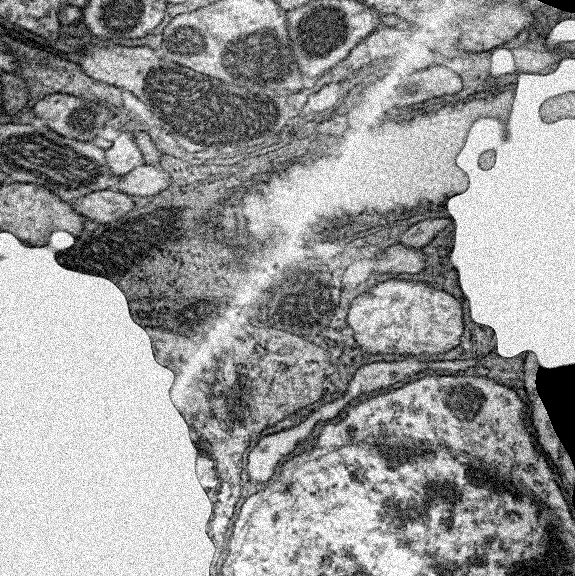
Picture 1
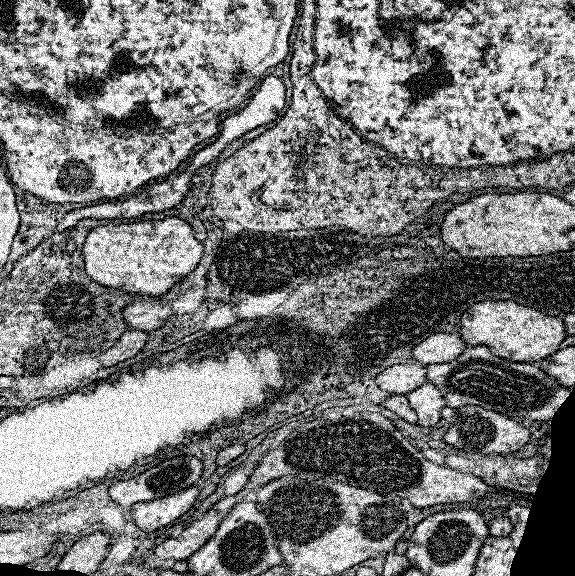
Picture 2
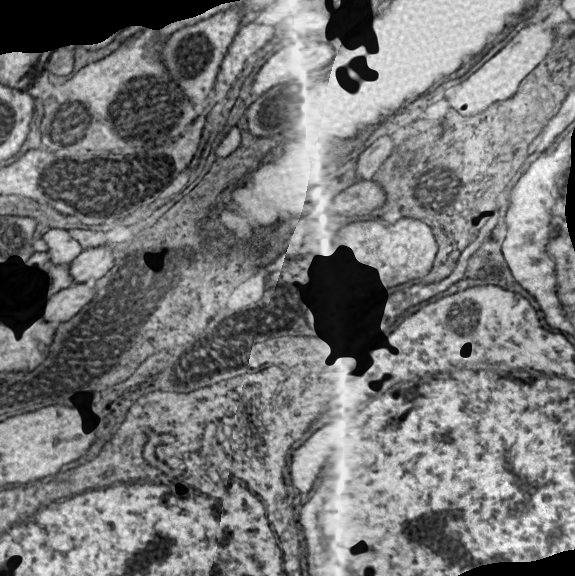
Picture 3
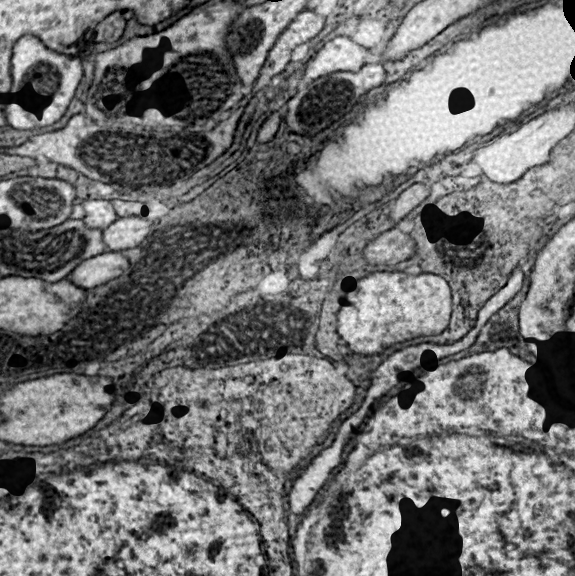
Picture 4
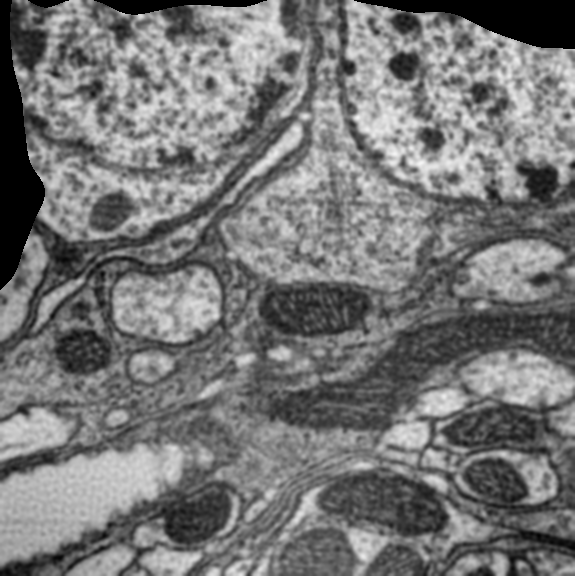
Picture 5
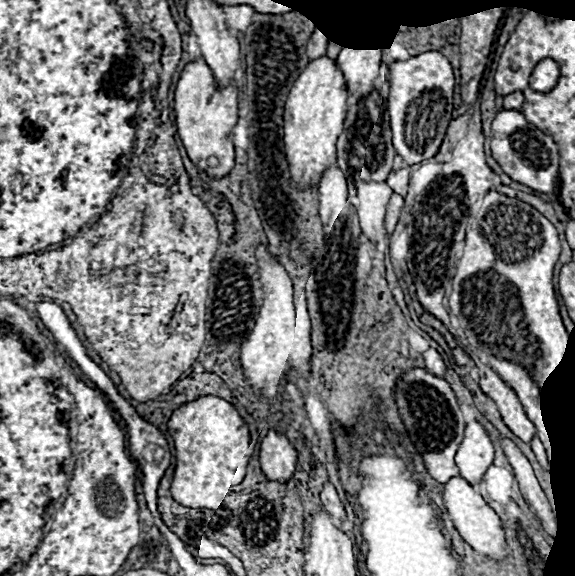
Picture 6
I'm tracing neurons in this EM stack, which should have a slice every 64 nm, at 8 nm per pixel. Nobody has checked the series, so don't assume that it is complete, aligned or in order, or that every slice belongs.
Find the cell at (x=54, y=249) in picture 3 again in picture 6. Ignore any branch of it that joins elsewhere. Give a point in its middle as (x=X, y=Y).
(x=400, y=181)

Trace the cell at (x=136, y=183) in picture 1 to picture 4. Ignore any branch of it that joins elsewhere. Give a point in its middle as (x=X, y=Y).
(x=124, y=233)

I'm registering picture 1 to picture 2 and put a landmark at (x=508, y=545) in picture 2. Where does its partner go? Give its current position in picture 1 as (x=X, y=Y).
(x=65, y=3)

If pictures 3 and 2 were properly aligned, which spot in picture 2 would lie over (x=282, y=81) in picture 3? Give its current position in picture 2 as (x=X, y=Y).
(x=160, y=500)

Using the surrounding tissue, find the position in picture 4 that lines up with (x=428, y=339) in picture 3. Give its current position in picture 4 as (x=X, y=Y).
(x=434, y=395)

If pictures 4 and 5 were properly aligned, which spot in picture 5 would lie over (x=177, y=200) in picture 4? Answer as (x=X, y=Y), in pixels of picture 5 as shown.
(x=361, y=454)

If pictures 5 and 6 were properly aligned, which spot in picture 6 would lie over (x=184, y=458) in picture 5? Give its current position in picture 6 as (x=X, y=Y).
(x=374, y=425)

